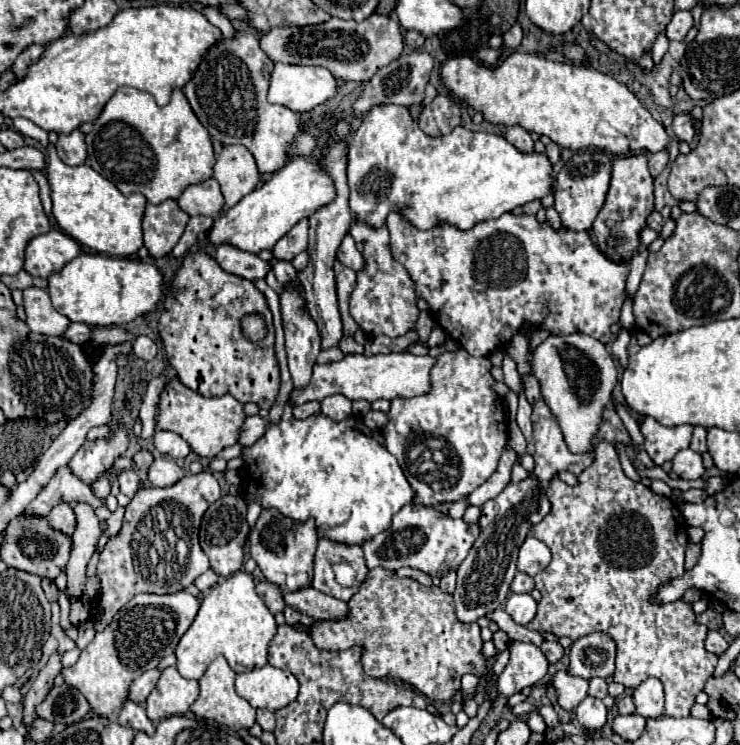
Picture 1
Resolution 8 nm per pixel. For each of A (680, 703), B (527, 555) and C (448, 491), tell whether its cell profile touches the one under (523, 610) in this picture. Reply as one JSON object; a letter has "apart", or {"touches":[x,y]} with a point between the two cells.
{"A":{"touches":[534,616]},"B":"apart","C":"apart"}

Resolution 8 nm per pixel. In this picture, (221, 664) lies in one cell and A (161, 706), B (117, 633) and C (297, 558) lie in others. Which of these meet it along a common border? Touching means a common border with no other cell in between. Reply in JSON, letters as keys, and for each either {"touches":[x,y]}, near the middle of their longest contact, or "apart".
{"A":{"touches":[197,695]},"B":"apart","C":"apart"}

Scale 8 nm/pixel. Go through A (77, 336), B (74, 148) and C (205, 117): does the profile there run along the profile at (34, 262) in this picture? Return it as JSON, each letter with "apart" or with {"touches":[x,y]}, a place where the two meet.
{"A":"apart","B":"apart","C":"apart"}

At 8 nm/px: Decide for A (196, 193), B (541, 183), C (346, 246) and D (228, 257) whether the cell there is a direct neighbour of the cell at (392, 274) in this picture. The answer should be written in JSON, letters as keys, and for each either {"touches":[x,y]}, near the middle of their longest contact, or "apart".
{"A":"apart","B":{"touches":[368,224]},"C":{"touches":[357,250]},"D":"apart"}

